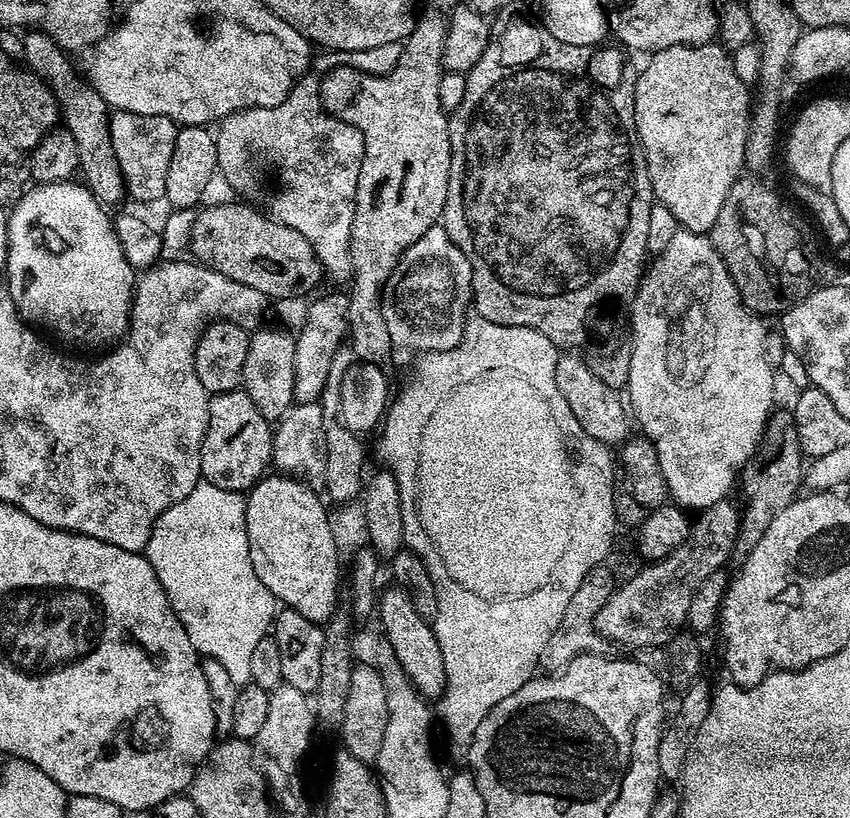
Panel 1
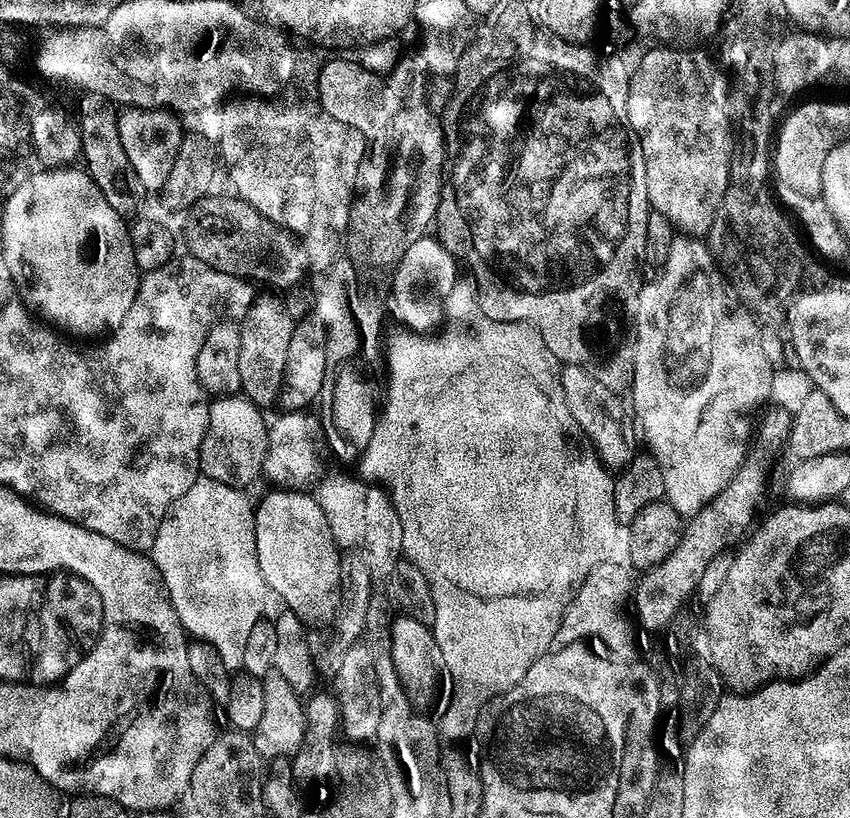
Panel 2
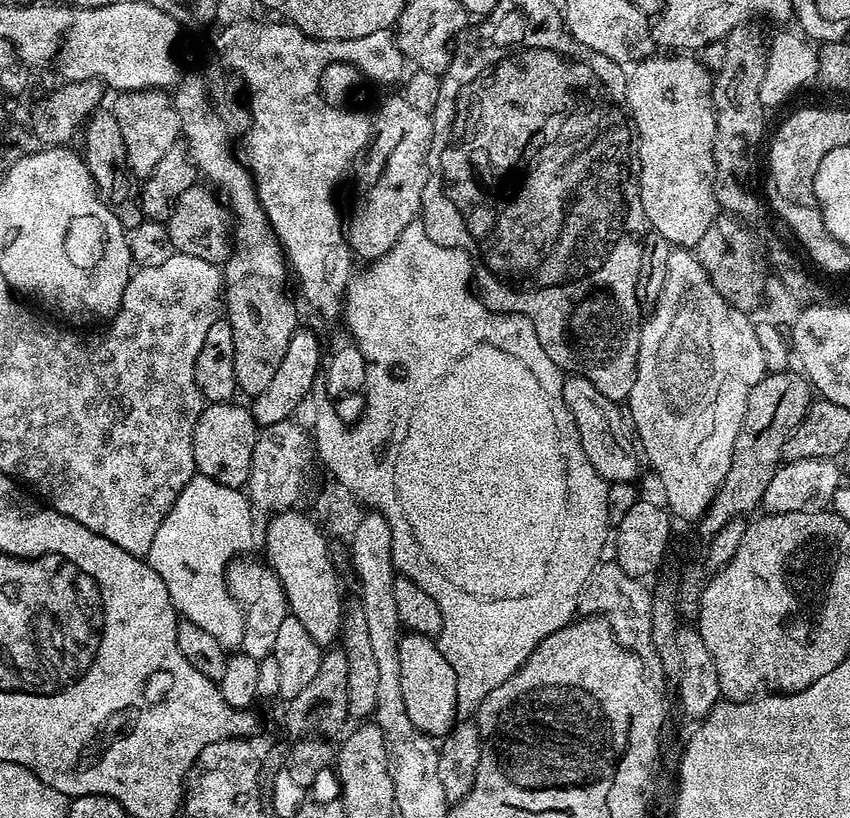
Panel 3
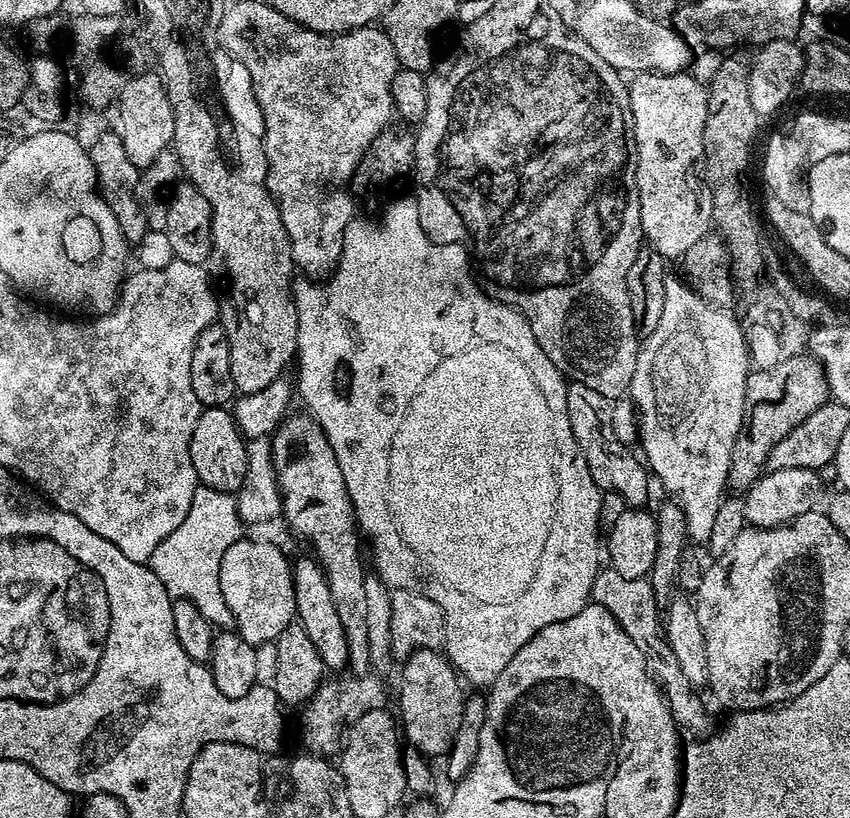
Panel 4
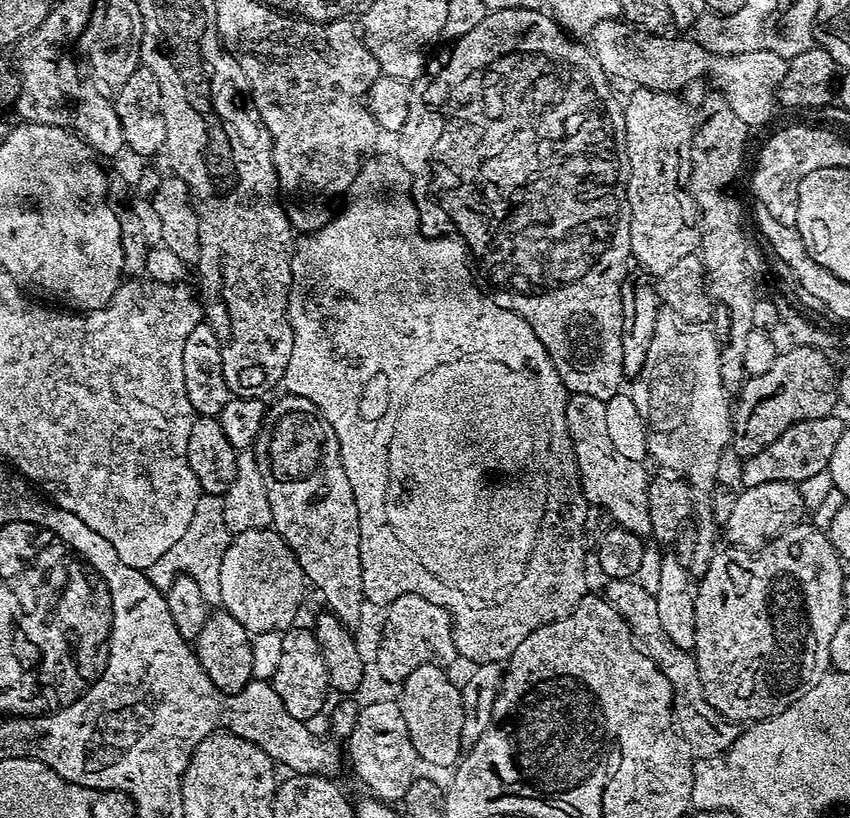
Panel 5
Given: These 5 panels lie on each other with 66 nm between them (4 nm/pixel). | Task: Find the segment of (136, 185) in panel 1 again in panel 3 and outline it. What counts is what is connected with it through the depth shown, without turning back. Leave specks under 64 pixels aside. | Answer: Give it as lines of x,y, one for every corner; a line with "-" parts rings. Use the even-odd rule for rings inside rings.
147,88
141,92
121,92
110,104
110,111
118,118
122,139
126,141
126,158
133,177
146,178
158,166
166,150
174,146
182,136
180,111
167,91

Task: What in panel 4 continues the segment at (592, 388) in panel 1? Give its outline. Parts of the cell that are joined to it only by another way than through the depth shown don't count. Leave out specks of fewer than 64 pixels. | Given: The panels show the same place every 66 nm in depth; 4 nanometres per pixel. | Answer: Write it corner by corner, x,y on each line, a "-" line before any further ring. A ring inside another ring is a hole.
568,384
566,410
570,414
570,430
574,430
574,438
586,458
586,466
590,466
590,474
596,485
604,492
613,492
624,499
625,505
644,506
648,500
648,480
650,472
636,456
616,437
612,429
613,405
598,390
590,390
590,386

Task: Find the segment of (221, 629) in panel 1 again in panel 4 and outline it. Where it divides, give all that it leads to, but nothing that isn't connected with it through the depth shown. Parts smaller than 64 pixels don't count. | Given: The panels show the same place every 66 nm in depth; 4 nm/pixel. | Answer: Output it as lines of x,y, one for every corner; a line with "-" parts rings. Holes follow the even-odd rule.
203,486
197,487
190,502
190,510
186,510
186,518
182,518
182,522
173,530
172,535
165,538
154,550
150,561
152,572
158,574
169,596
177,600
189,600
194,606
198,606
202,618
206,618
214,626
228,626
233,623
232,612
226,606
220,589
220,563
222,554
226,554
226,550
230,550
230,546
234,546
234,542
241,539
240,528
242,529
242,521
233,493

